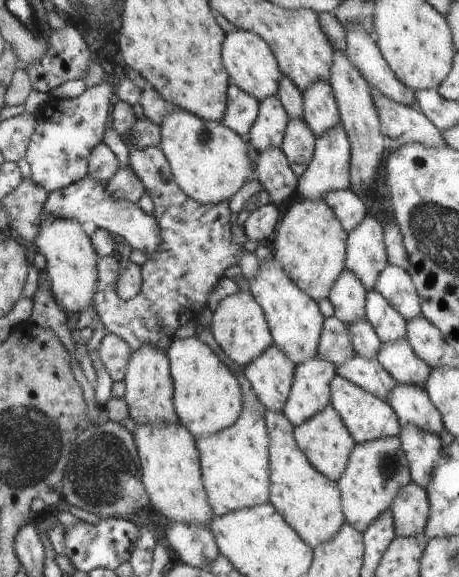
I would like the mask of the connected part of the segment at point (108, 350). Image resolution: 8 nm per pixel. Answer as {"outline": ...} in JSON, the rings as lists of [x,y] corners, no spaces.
{"outline":[[[106,332],[99,344],[98,353],[112,382],[124,380],[127,363],[132,353],[125,340],[116,334]]]}

